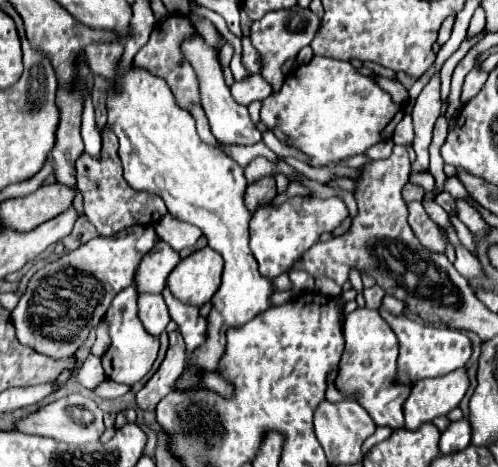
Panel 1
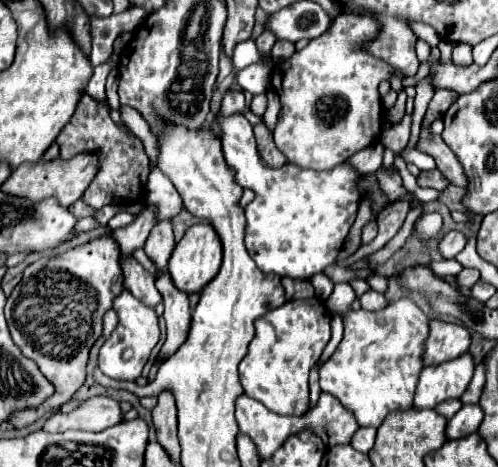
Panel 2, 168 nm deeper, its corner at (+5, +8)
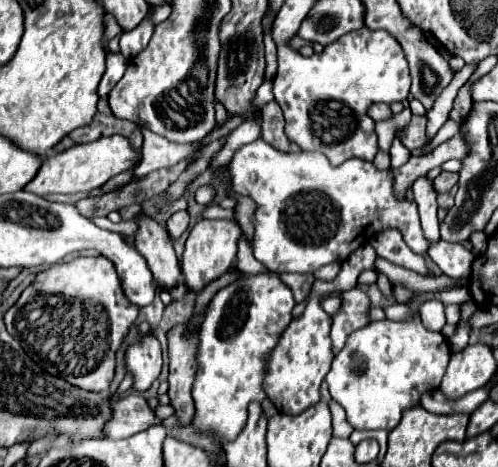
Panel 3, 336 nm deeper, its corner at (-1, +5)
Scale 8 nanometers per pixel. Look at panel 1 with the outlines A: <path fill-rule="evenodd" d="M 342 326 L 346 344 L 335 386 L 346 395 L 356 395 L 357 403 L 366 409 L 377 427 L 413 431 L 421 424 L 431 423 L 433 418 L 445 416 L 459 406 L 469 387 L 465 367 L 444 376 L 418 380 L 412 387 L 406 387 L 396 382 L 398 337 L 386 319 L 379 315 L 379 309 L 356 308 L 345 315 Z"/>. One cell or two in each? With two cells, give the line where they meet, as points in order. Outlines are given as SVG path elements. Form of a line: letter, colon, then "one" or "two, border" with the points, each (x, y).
A: two, border (411, 387), (402, 405), (403, 427)

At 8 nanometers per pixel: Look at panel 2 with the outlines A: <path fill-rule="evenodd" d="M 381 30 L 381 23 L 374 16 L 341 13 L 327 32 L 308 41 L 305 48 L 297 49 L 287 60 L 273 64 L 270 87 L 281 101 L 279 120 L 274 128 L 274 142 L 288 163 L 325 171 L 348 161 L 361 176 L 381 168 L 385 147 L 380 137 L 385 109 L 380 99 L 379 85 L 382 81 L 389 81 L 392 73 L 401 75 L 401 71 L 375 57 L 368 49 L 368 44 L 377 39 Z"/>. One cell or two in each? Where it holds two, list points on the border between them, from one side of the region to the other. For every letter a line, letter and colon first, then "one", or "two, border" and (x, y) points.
A: two, border (379, 141), (359, 149), (346, 160)

